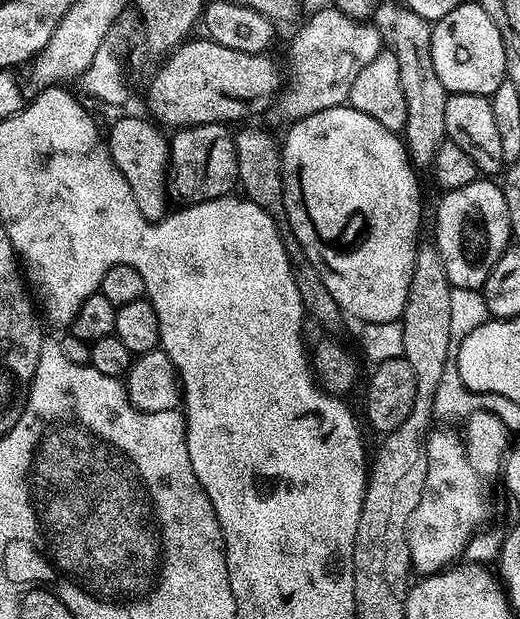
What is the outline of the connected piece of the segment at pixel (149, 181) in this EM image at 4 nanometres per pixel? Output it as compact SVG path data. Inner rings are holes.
M124 116L121 120L114 121L112 129L109 132L107 129L106 143L112 155L112 161L118 166L122 178L126 178L126 182L130 182L136 209L144 215L145 220L155 222L164 219L170 208L168 195L170 140L167 135L163 136L159 132L161 129L151 119L148 120L143 120L140 116Z

